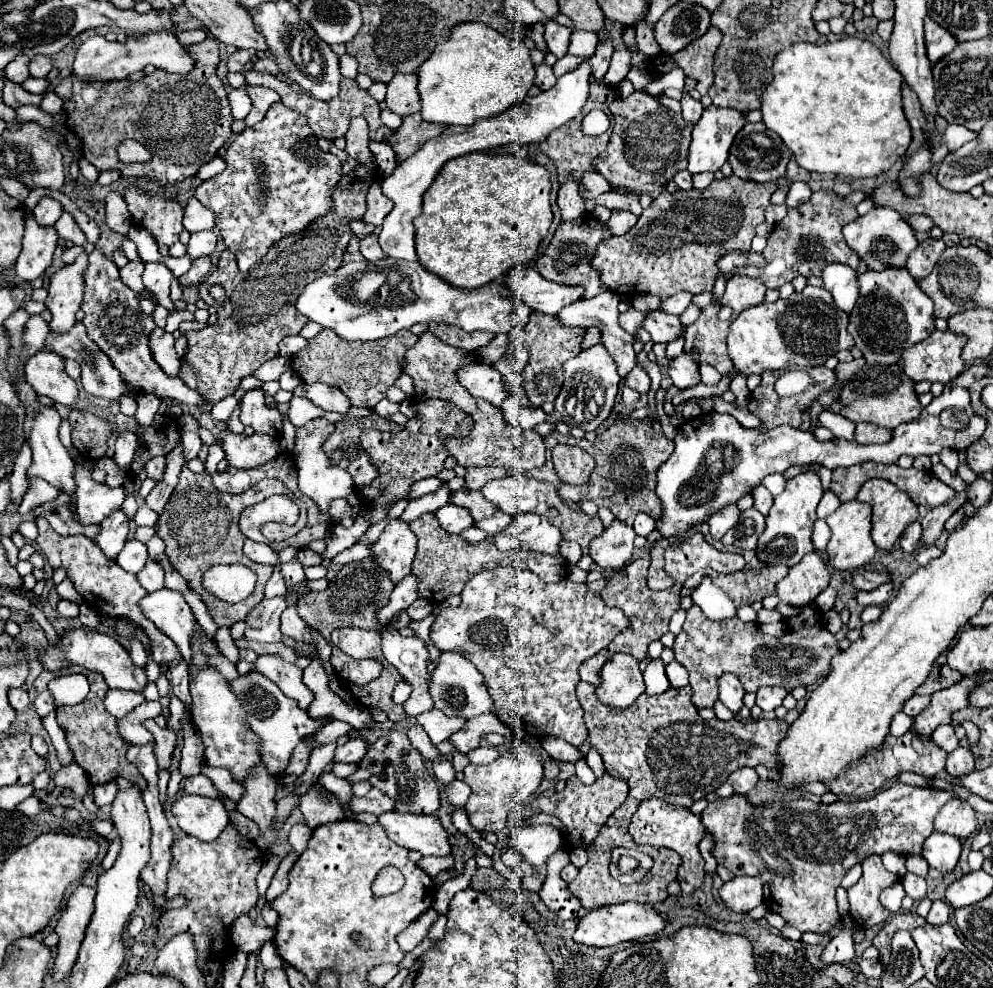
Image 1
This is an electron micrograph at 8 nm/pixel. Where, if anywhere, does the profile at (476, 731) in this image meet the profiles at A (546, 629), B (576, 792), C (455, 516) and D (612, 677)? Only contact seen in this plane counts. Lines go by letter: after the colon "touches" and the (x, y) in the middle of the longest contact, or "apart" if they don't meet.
A: touches (502, 721)
B: apart
C: apart
D: apart

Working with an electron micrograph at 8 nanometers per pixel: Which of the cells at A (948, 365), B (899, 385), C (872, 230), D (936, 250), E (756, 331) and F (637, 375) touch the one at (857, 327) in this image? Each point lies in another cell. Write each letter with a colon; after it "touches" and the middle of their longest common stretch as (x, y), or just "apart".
A: touches (916, 344)
B: touches (882, 364)
C: touches (886, 268)
D: touches (909, 274)
E: touches (848, 331)
F: apart

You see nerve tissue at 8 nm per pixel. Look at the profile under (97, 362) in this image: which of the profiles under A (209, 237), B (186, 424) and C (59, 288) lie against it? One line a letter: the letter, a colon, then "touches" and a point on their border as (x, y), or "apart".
A: apart
B: apart
C: touches (63, 331)

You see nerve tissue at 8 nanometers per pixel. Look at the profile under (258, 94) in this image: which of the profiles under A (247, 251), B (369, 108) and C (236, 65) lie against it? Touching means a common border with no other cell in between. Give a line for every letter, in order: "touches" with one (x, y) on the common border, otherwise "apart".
A: touches (264, 115)
B: touches (269, 87)
C: apart

